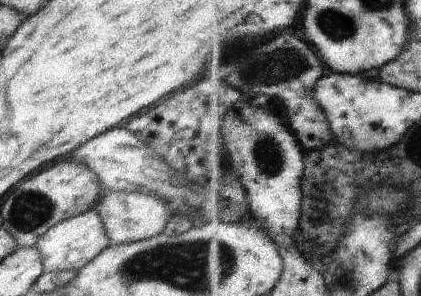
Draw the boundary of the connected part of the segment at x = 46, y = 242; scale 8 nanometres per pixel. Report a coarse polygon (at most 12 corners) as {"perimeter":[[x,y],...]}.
{"perimeter":[[90,209],[37,243],[45,272],[76,272],[112,244]]}

